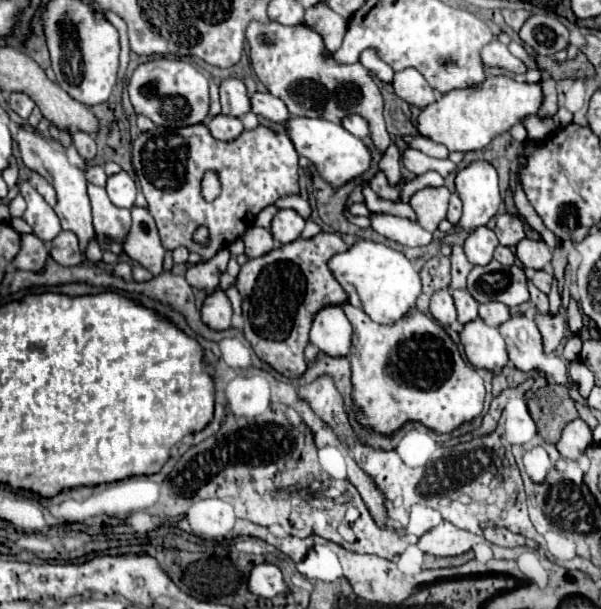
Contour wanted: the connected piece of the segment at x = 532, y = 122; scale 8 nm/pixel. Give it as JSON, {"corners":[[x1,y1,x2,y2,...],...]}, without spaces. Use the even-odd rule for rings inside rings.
{"corners":[[527,115,521,121,527,129,527,137,535,139,535,141,543,141,549,139,555,133,555,123,551,117,539,117,539,115]]}

